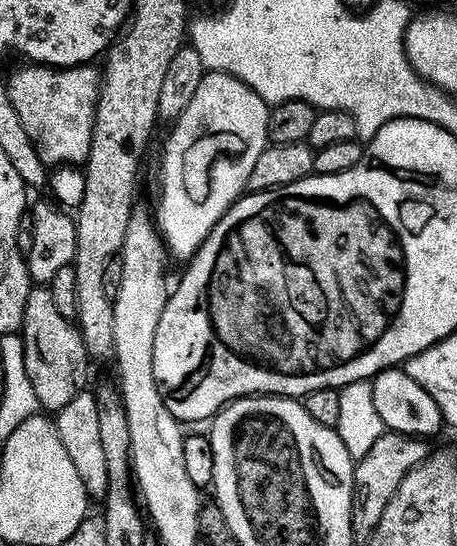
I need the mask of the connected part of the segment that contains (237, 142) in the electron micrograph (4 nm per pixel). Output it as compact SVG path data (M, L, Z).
M217 70L205 73L194 100L172 123L172 131L164 142L164 155L160 158L160 199L156 202L154 221L164 240L167 253L181 260L195 254L218 220L248 190L250 172L258 156L262 156L268 141L268 112L270 106L242 80Z

